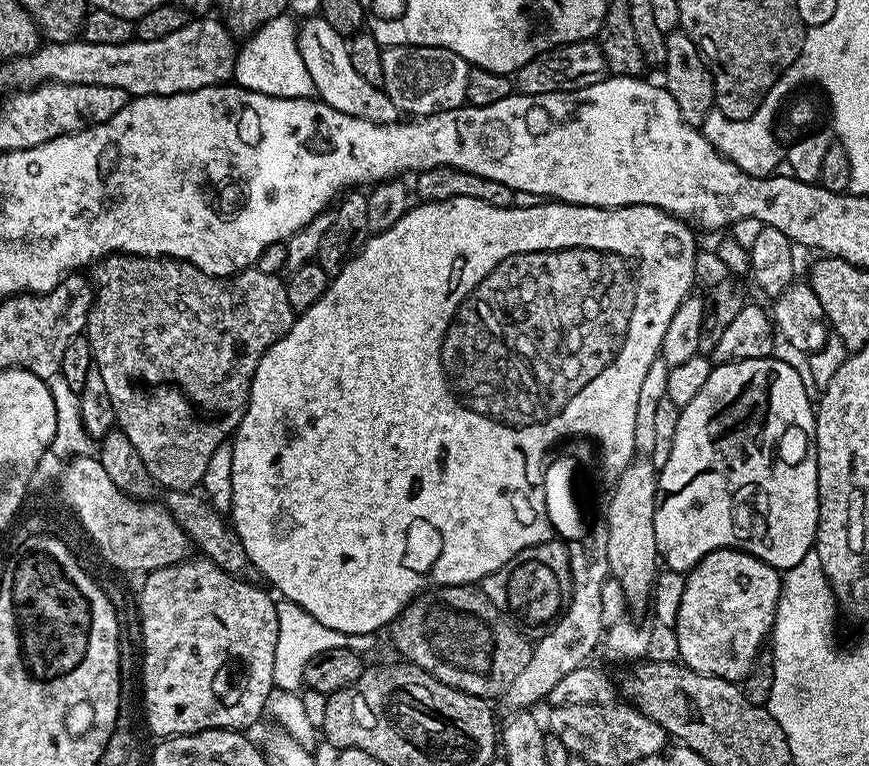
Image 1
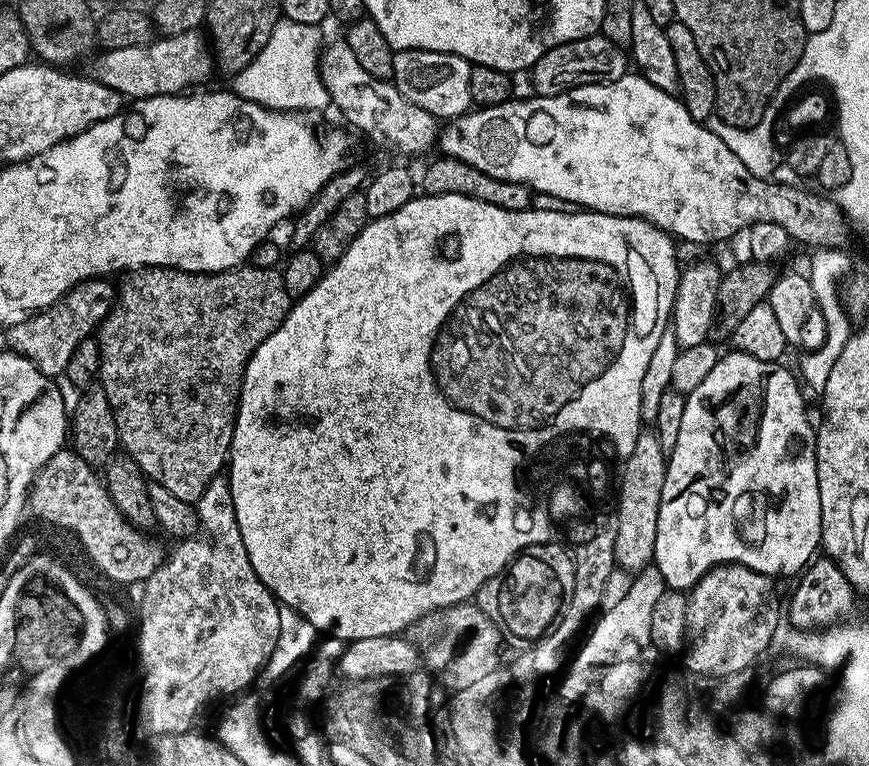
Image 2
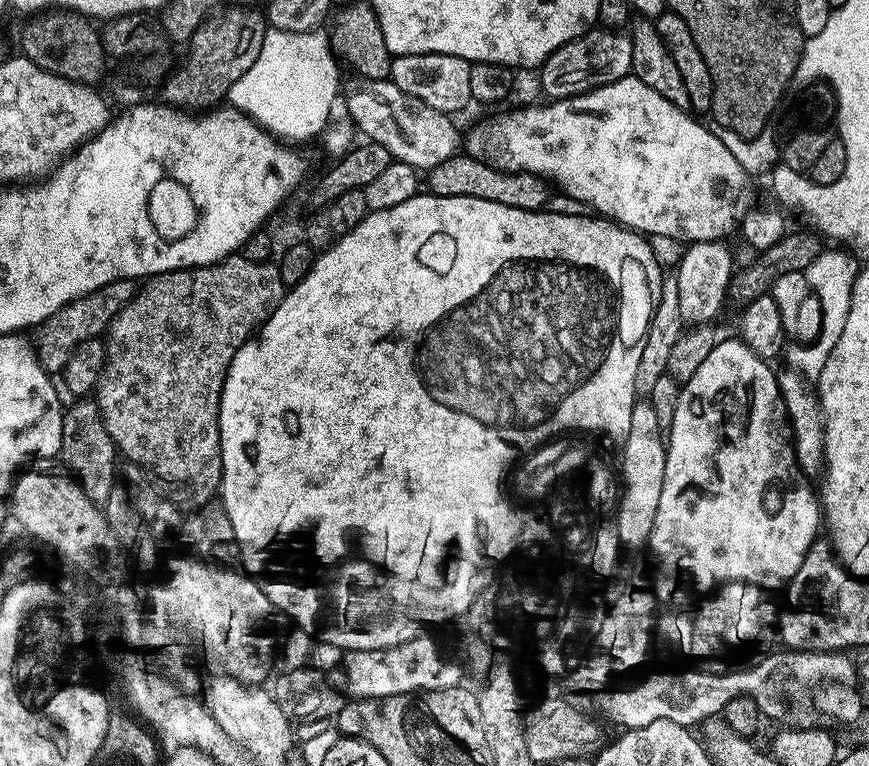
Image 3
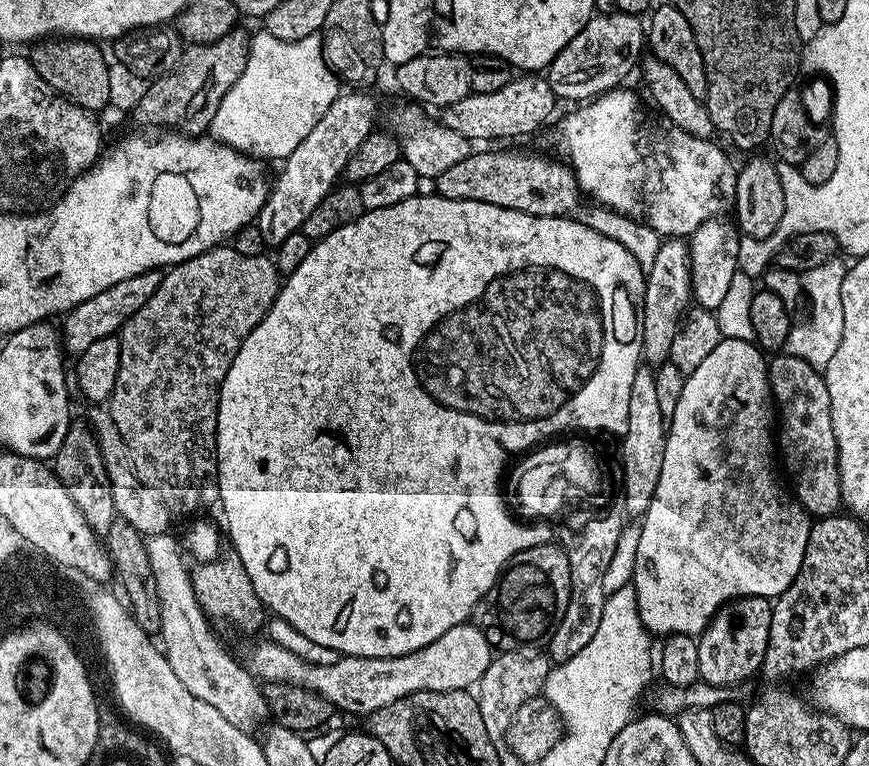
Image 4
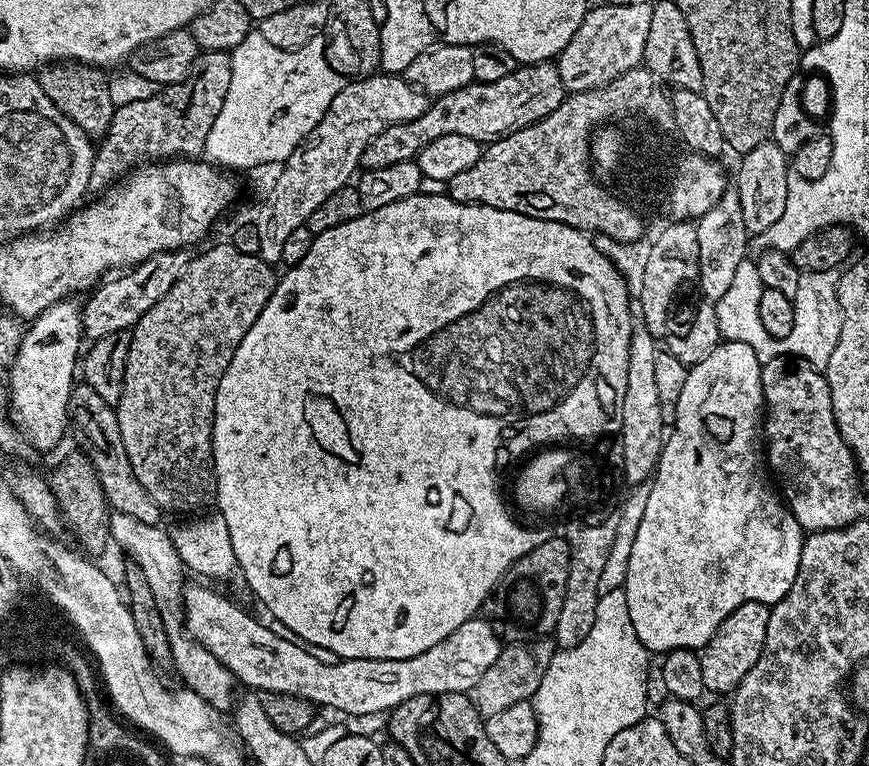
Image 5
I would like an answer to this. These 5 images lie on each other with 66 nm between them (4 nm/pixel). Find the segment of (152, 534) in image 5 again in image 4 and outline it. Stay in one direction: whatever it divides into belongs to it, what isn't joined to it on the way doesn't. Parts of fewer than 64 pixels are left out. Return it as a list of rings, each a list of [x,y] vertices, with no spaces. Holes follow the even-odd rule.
[[[173,533],[152,536],[145,539],[147,557],[150,558],[151,570],[154,572],[155,590],[158,594],[159,605],[162,606],[162,622],[160,623],[160,644],[165,656],[173,667],[174,674],[182,681],[182,686],[199,698],[209,703],[226,722],[234,722],[234,726],[252,730],[259,720],[269,719],[267,703],[263,697],[261,685],[244,668],[243,663],[236,659],[222,646],[214,634],[209,617],[201,609],[197,596],[194,594],[192,577],[188,566],[185,566],[181,543],[173,537]]]

